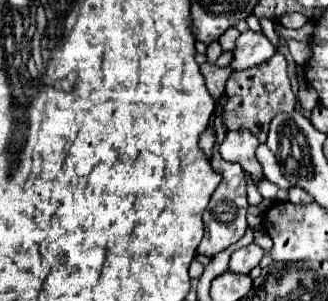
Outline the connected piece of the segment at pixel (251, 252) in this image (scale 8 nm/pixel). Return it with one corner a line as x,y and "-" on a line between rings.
252,243
252,245
248,245
244,249
238,249
238,251
232,253
228,269
232,273
250,273
250,269
260,263
262,255
264,255
264,251
256,243

